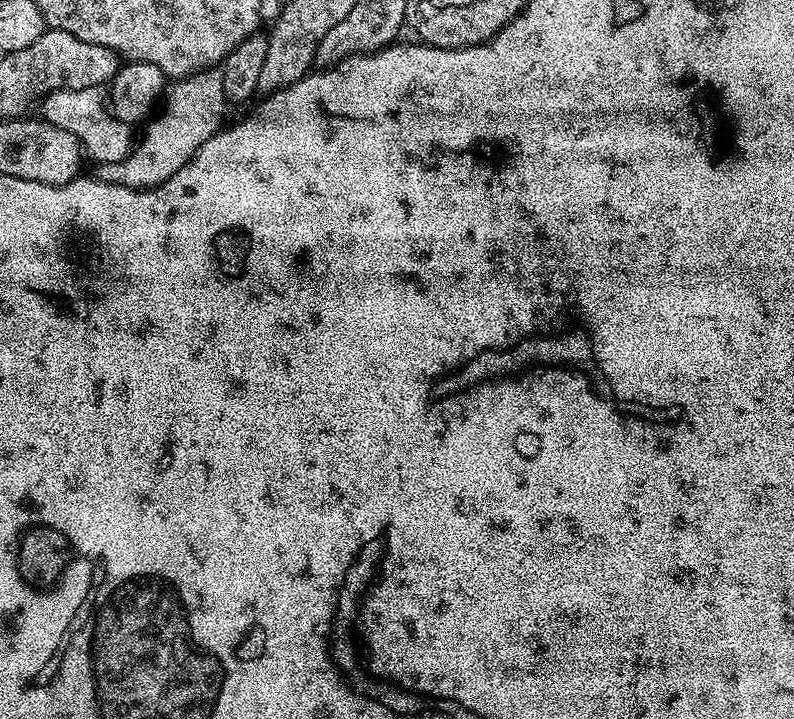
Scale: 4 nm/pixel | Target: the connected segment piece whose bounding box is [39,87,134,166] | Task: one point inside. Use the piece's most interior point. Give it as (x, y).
(86, 113)

